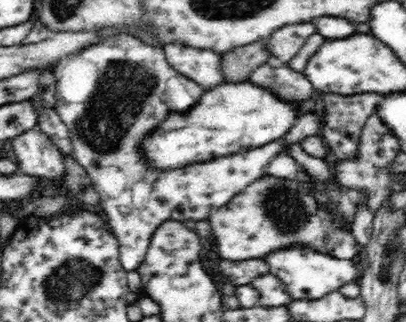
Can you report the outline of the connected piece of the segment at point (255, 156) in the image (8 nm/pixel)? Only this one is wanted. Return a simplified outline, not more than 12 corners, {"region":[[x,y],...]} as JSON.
{"region":[[127,34],[54,65],[56,104],[121,265],[208,220],[291,143],[149,168],[140,141],[203,88]]}

